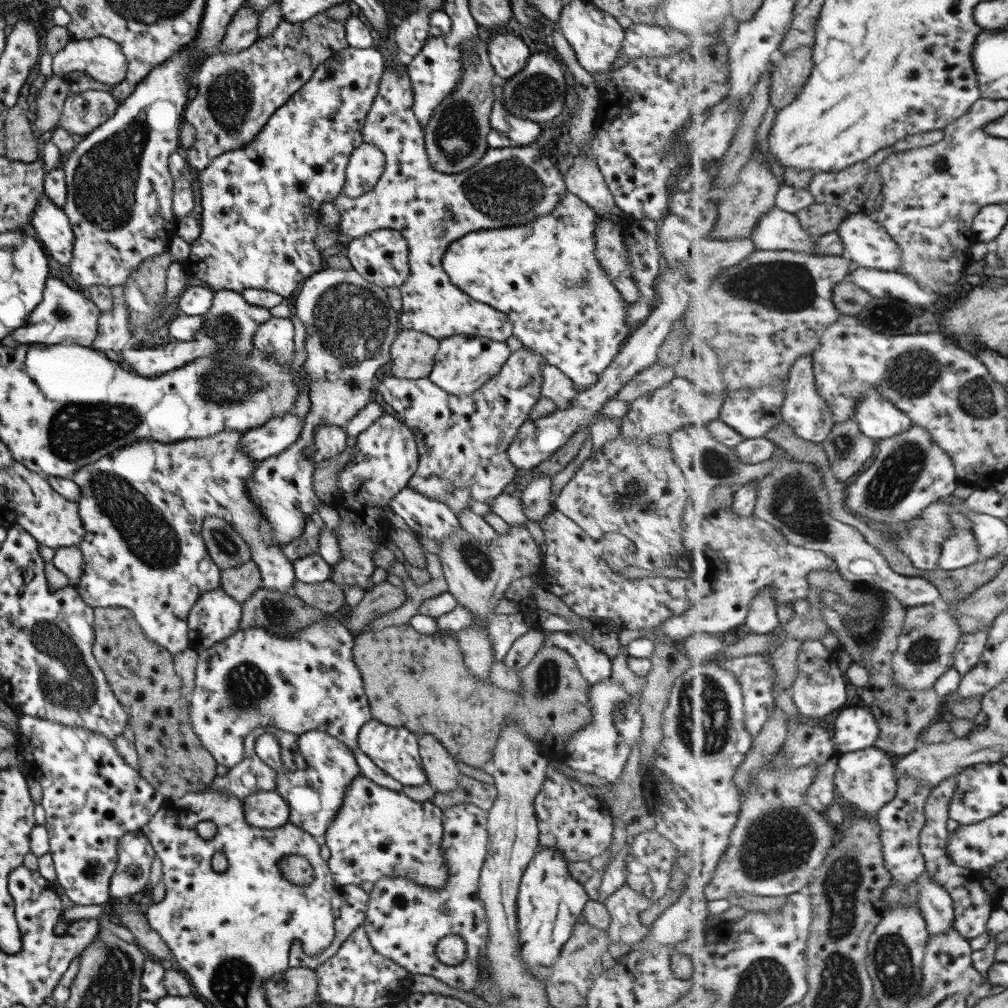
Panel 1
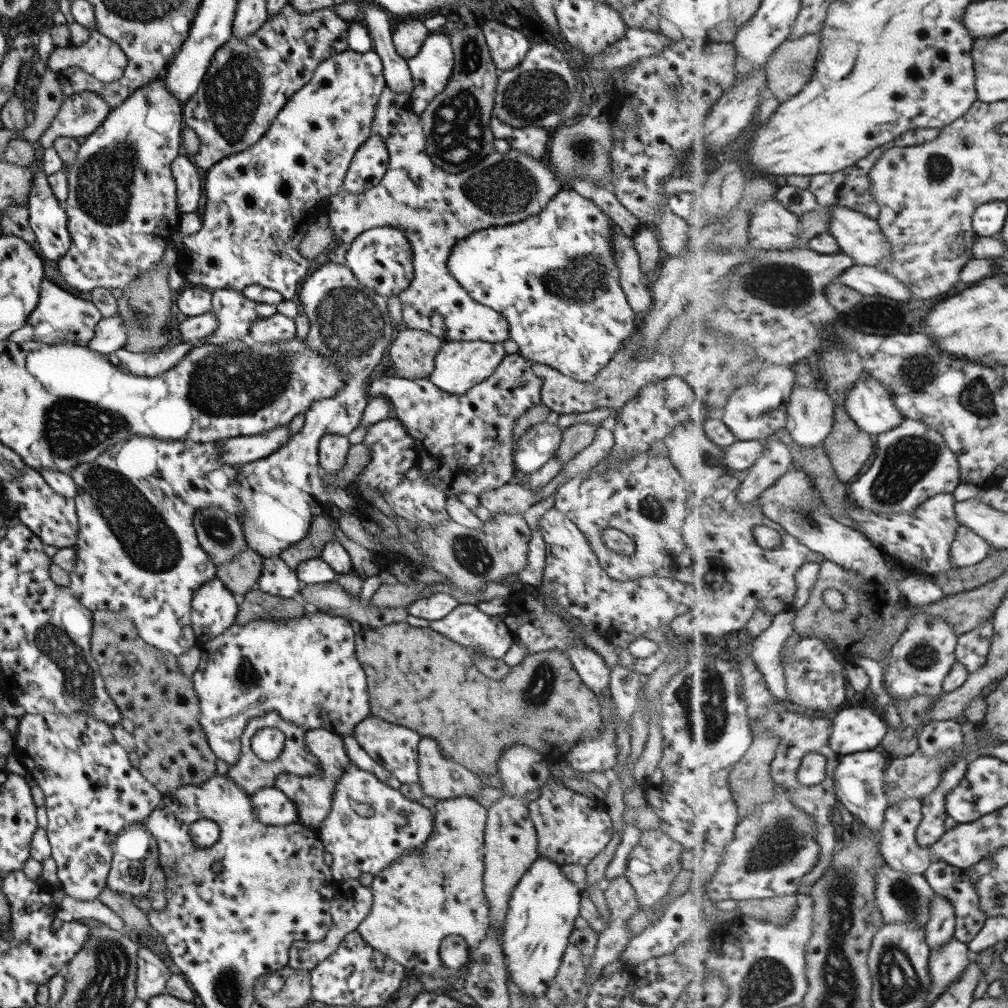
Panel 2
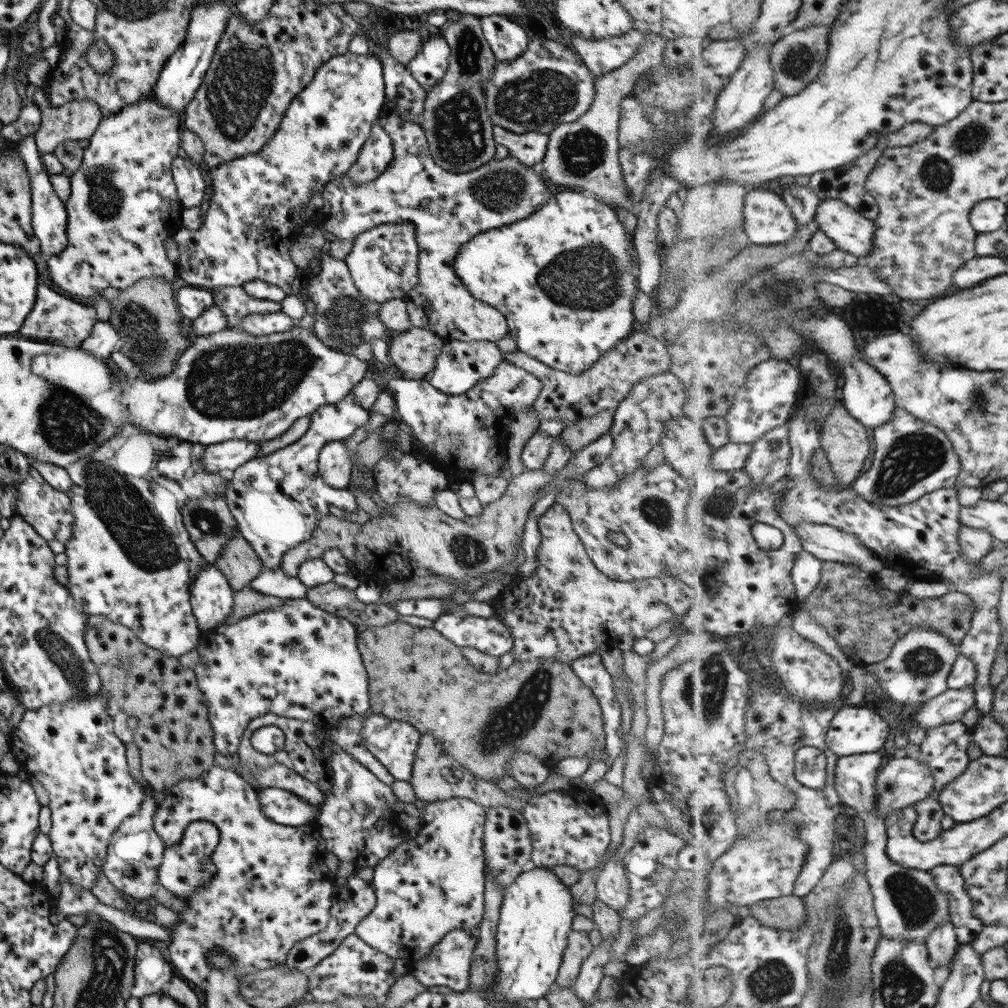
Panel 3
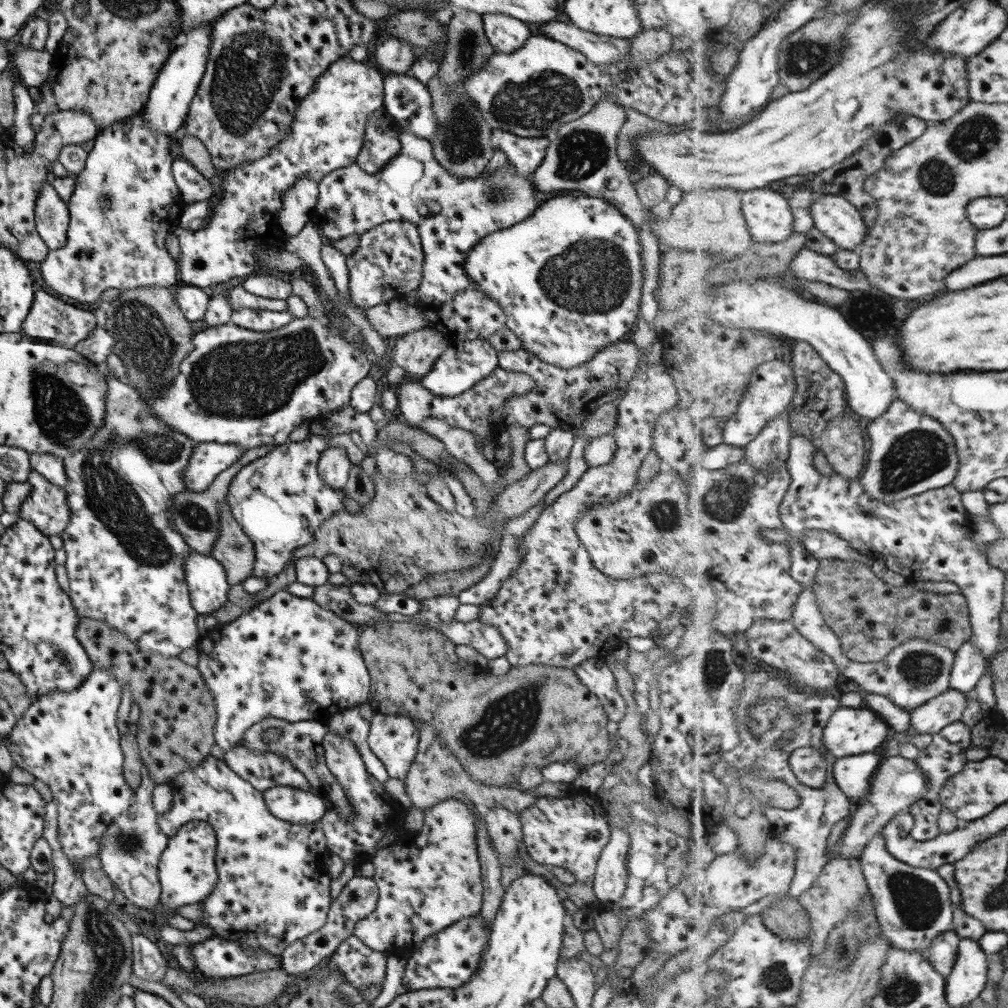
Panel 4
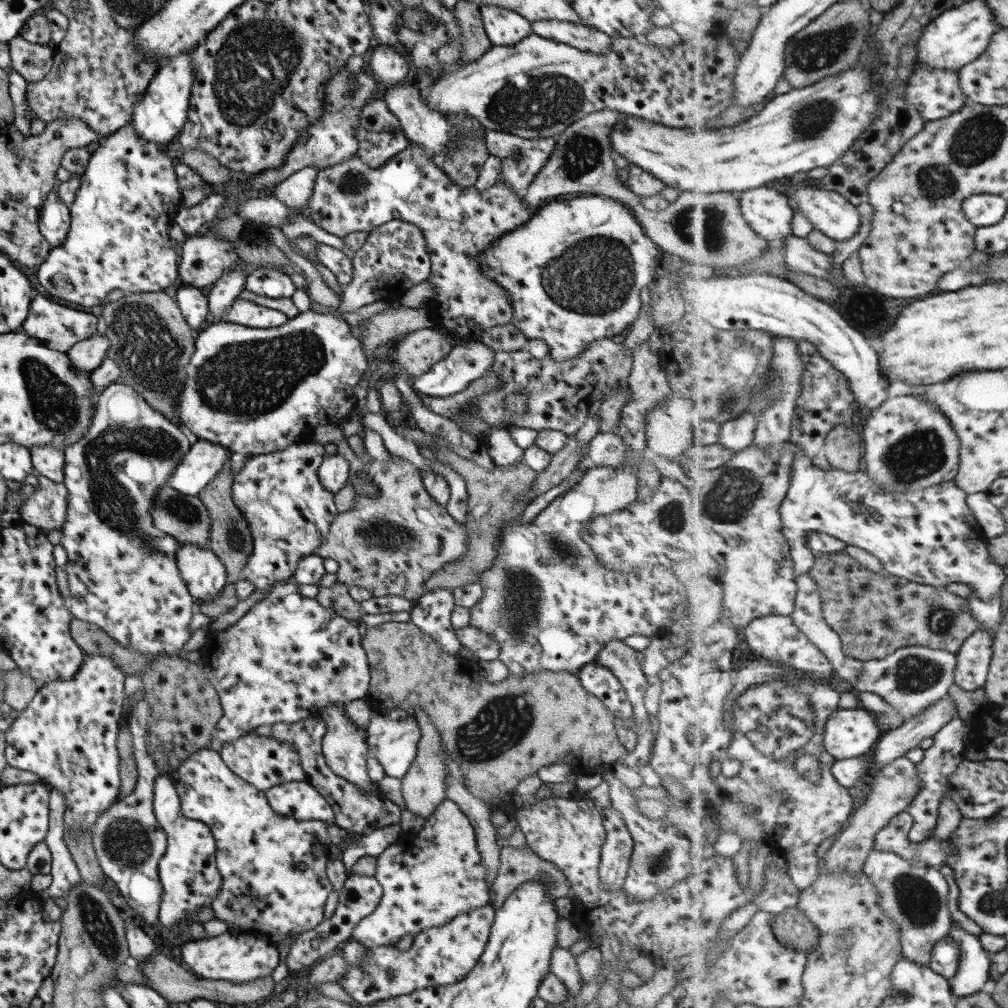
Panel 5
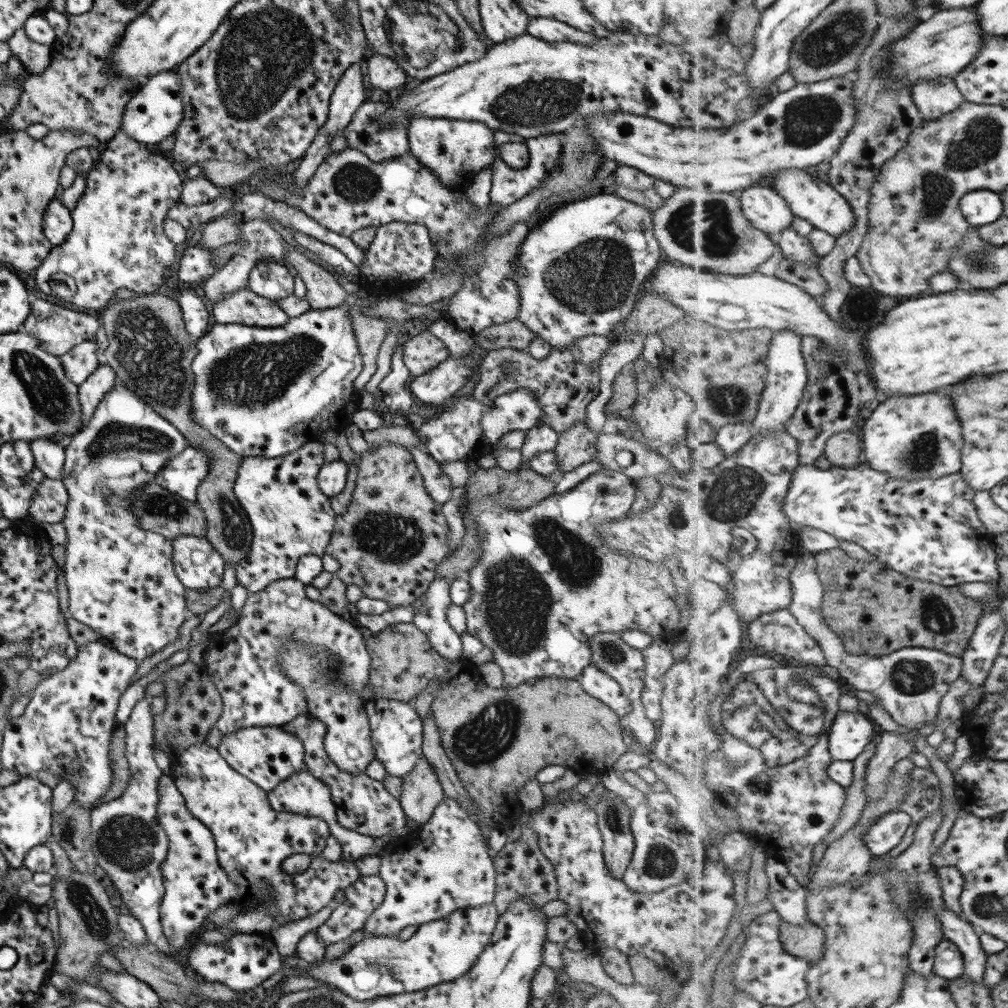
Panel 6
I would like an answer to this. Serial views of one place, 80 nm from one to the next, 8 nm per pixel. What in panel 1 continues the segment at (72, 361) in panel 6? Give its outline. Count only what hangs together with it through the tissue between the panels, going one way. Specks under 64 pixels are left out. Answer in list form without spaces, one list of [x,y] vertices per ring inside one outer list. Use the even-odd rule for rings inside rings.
[[[113,300],[110,310],[99,313],[98,319],[96,320],[96,336],[90,348],[101,352],[112,350],[118,353],[127,344],[127,341],[132,337],[131,335],[132,330],[128,321],[128,308],[124,305],[123,301]]]

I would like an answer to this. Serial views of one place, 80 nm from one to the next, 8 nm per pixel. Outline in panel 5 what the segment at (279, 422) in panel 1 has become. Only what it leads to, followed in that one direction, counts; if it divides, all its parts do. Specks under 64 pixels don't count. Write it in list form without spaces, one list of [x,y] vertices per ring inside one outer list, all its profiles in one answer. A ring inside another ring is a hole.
[[[197,440],[172,470],[165,486],[185,496],[197,497],[231,455],[232,452],[224,446]]]

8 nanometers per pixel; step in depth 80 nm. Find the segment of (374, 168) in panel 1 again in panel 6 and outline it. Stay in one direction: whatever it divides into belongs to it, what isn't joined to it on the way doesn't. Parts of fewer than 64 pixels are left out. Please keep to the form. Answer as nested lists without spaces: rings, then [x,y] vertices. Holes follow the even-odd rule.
[[[363,101],[343,129],[348,148],[360,150],[370,161],[387,161],[388,158],[409,153],[406,125],[395,121],[384,129],[374,125],[374,118],[384,114],[382,101]]]

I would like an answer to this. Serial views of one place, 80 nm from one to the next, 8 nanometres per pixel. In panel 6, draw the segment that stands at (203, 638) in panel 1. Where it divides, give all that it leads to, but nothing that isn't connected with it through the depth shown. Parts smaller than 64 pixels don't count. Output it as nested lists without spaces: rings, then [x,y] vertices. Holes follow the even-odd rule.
[[[182,534],[177,538],[171,539],[171,544],[173,570],[184,588],[189,590],[207,590],[208,588],[220,586],[224,560],[204,536],[197,538],[196,536],[185,536]]]

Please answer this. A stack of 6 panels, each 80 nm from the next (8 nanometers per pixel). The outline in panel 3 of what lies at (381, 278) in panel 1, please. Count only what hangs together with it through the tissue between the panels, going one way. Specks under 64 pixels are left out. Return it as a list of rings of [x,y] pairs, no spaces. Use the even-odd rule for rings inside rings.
[[[390,223],[375,226],[361,232],[352,242],[353,246],[343,261],[360,295],[381,304],[383,301],[403,298],[416,286],[417,243],[413,225]]]

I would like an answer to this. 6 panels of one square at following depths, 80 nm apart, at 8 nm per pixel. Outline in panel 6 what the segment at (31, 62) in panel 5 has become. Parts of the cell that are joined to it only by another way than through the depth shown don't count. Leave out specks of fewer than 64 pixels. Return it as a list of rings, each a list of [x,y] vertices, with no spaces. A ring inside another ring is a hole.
[[[20,26],[6,41],[10,54],[22,66],[23,74],[40,74],[50,64],[50,46],[29,40]]]

